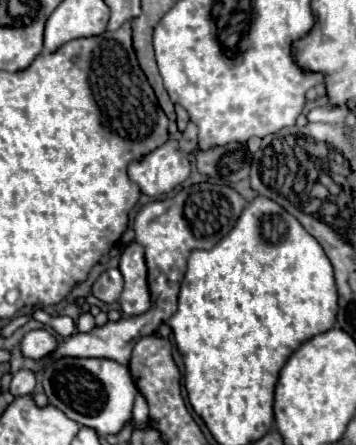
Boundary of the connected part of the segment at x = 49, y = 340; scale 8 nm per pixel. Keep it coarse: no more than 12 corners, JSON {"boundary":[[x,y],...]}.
{"boundary":[[30,330],[20,344],[26,358],[44,358],[58,346],[46,330]]}

